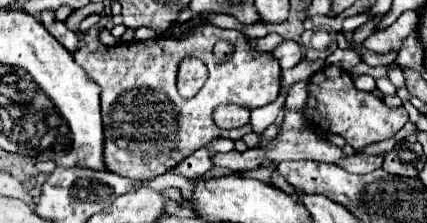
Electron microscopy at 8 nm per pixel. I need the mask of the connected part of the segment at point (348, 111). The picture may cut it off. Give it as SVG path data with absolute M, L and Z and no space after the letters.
M321 68L319 72L315 72L315 76L311 76L307 88L309 96L303 108L305 122L319 126L323 132L343 136L347 144L351 144L357 152L363 150L367 144L391 138L409 120L405 108L389 108L375 94L357 90L349 72L341 68Z

